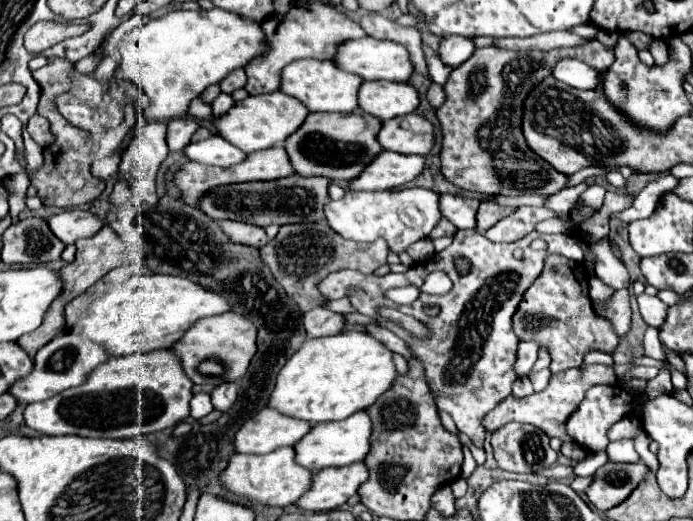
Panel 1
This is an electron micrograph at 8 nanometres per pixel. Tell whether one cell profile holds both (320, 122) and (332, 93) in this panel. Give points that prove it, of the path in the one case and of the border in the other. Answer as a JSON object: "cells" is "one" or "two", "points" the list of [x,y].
{"cells":"two","points":[[311,113],[337,112],[340,114],[351,114],[353,113],[353,111],[359,110]]}

